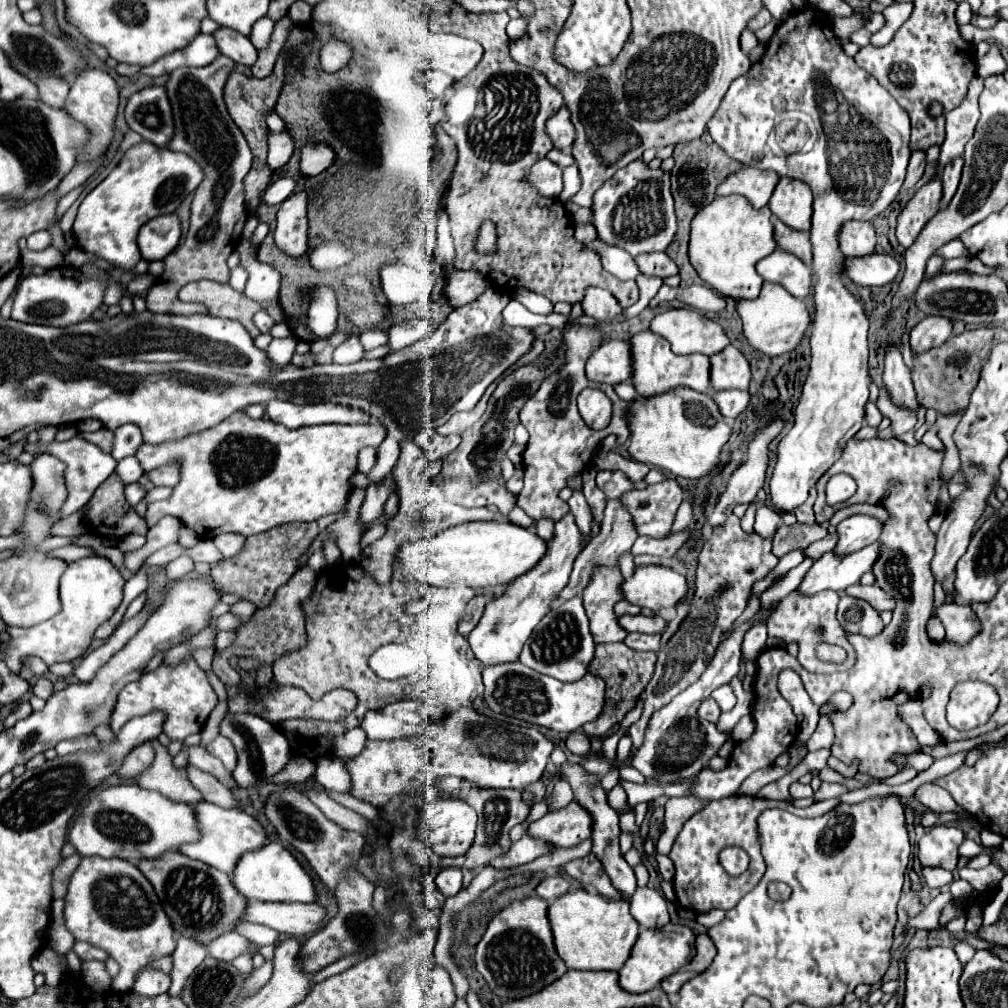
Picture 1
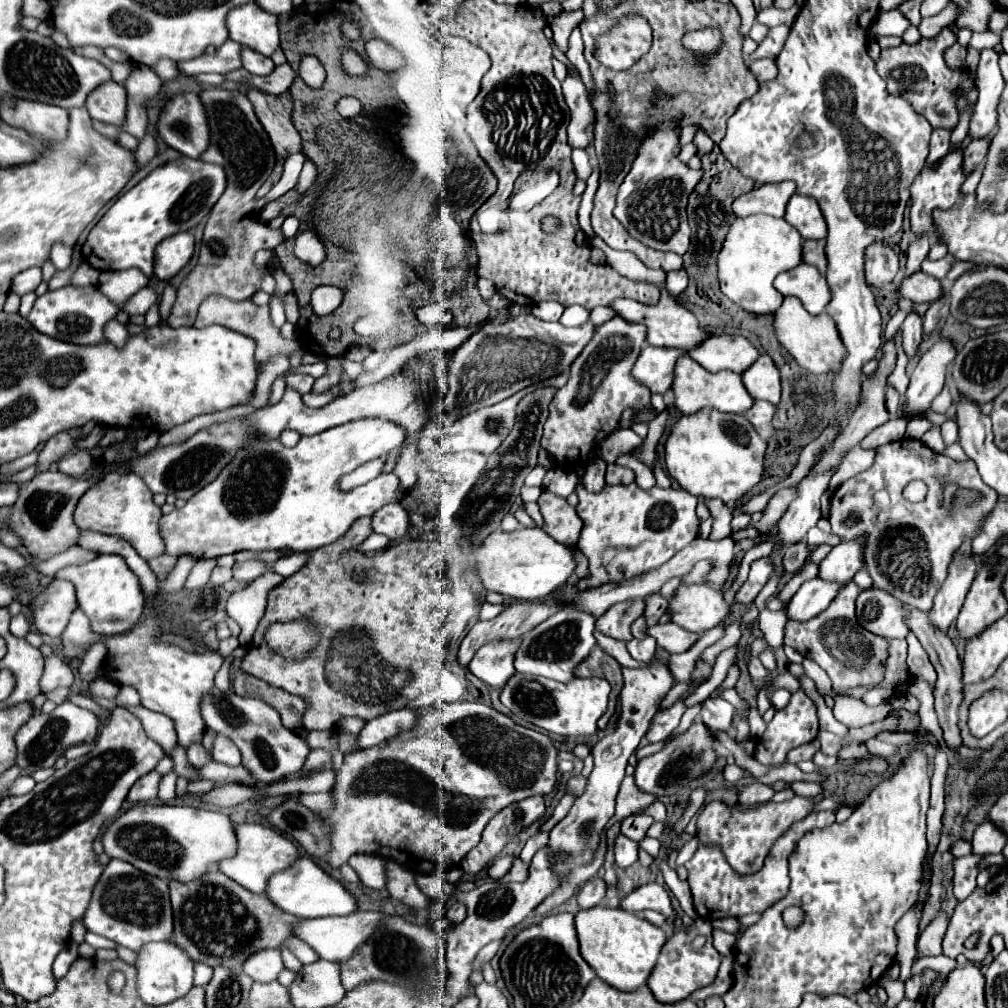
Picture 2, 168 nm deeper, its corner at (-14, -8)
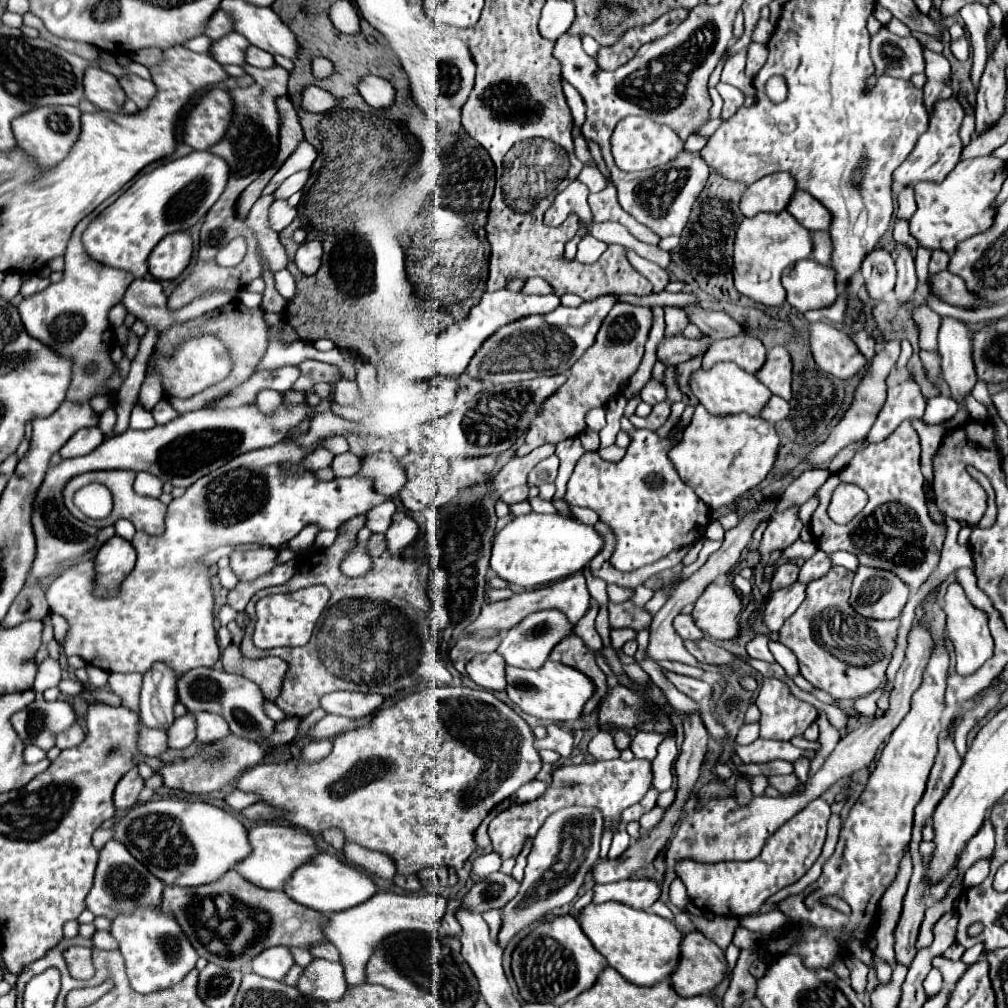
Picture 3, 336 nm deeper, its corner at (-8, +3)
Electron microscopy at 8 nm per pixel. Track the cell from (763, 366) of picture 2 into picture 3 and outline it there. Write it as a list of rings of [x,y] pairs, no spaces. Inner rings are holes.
[[[773,347],[767,353],[765,365],[755,373],[755,377],[765,383],[773,395],[791,399],[791,363],[785,347]]]

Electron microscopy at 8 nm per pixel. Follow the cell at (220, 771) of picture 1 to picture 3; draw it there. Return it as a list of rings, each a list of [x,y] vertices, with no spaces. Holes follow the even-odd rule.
[[[185,713],[183,717],[173,721],[173,729],[167,733],[169,747],[171,749],[185,749],[189,747],[197,737],[197,721],[193,713]]]

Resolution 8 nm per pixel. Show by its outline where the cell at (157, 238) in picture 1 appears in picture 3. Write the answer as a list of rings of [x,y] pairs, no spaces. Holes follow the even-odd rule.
[[[187,231],[171,233],[151,251],[147,259],[149,273],[159,281],[163,279],[171,281],[179,277],[183,269],[189,265],[191,253],[193,253],[191,235]]]

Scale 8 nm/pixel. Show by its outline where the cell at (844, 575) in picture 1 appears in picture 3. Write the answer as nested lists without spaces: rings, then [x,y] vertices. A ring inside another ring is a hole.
[[[797,581],[771,595],[771,599],[767,601],[767,605],[763,609],[763,617],[765,617],[765,623],[771,633],[778,632],[781,625],[785,623],[785,619],[803,603],[805,591],[807,591],[807,585]]]

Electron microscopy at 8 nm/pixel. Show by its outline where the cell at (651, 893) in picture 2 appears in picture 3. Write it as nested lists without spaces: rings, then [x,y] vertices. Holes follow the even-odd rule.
[[[625,879],[609,885],[595,885],[593,903],[617,901],[647,911],[659,899],[659,885],[653,879]]]

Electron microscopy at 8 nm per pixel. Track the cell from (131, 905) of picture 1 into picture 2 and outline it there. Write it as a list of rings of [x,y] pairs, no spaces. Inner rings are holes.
[[[113,858],[105,866],[99,882],[95,884],[93,900],[85,912],[83,924],[87,930],[101,934],[113,940],[115,944],[127,946],[133,952],[137,952],[147,942],[169,940],[173,932],[169,884],[155,876],[143,874],[125,860]]]

